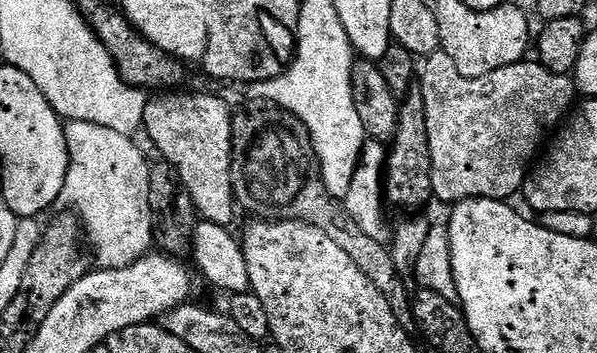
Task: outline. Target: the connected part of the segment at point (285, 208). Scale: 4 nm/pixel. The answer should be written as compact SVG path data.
M270 108L267 114L242 114L233 119L234 137L246 143L235 145L232 152L232 184L234 185L234 197L239 203L242 202L254 213L254 216L261 216L266 220L281 220L283 222L307 222L320 232L324 232L348 256L356 263L356 268L380 288L380 292L388 300L396 320L407 332L415 329L414 325L414 303L411 291L406 291L406 282L402 279L402 274L398 271L398 266L394 263L394 258L389 254L387 243L372 240L372 236L364 236L360 232L360 224L356 224L350 219L345 209L331 196L328 188L322 179L322 169L318 163L318 157L314 151L314 145L310 139L308 128L302 120L294 114L289 114L281 108Z

